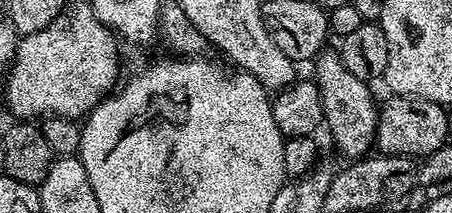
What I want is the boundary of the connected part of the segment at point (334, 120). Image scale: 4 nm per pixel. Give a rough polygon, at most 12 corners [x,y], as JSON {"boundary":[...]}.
{"boundary":[[338,52],[313,80],[325,129],[347,159],[368,156],[380,110]]}

